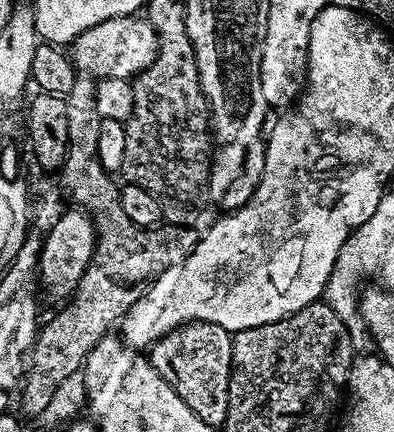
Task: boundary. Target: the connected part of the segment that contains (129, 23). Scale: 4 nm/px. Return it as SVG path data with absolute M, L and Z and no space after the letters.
M131 16L104 20L96 28L88 28L76 36L68 50L70 61L79 75L100 78L133 79L141 70L147 70L158 55L158 34L152 28L149 17Z

